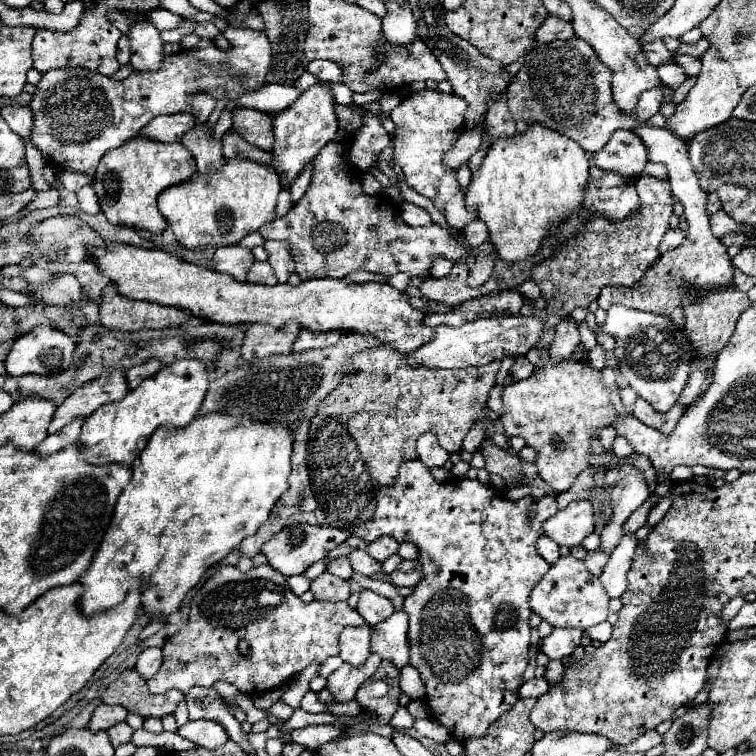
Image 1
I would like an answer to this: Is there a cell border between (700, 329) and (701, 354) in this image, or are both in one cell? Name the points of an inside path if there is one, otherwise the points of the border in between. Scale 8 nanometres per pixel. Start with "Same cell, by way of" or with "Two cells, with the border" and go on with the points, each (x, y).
Same cell, by way of (704, 342)

